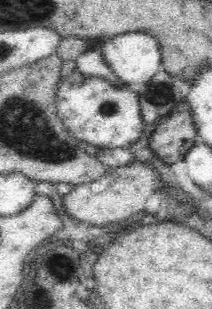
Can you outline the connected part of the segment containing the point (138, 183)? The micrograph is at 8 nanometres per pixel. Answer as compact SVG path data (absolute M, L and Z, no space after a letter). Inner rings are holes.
M132 162L112 168L97 181L73 186L60 198L61 206L67 216L87 225L103 227L109 223L121 223L123 219L143 213L147 197L155 193L160 179L160 175L149 162Z

